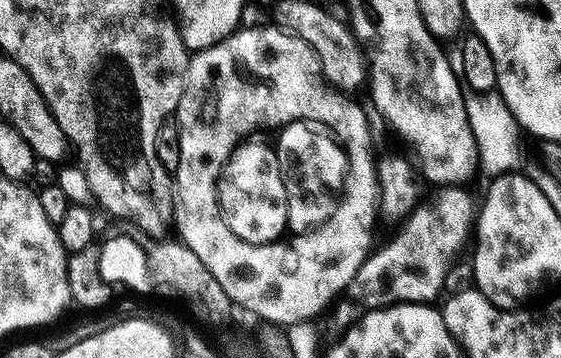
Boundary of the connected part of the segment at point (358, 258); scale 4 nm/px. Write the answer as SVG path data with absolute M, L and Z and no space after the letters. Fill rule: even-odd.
M273 25L245 27L208 49L193 52L186 64L184 89L176 112L176 166L172 171L173 226L176 235L178 231L177 238L188 249L192 249L192 253L204 261L204 269L208 269L216 281L220 281L231 304L238 306L239 303L244 310L259 315L259 320L291 325L313 320L326 306L329 308L335 302L333 299L337 297L338 291L339 295L345 292L352 277L356 277L356 269L360 269L370 254L370 242L374 239L374 215L376 219L376 208L379 206L376 157L370 153L372 142L361 102L353 103L349 94L327 83L321 61L304 40ZM301 119L322 122L346 152L348 170L337 207L326 222L305 234L291 234L287 243L275 241L258 246L245 243L229 228L218 204L218 179L222 170L239 144L253 136L250 135L253 131L261 127L281 129Z

